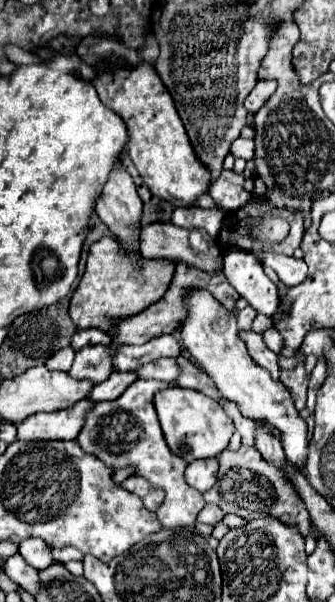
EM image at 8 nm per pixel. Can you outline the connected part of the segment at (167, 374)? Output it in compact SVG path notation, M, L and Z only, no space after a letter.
M157 359L137 369L137 375L141 375L141 379L157 379L157 381L175 381L179 373L181 367L177 359Z

